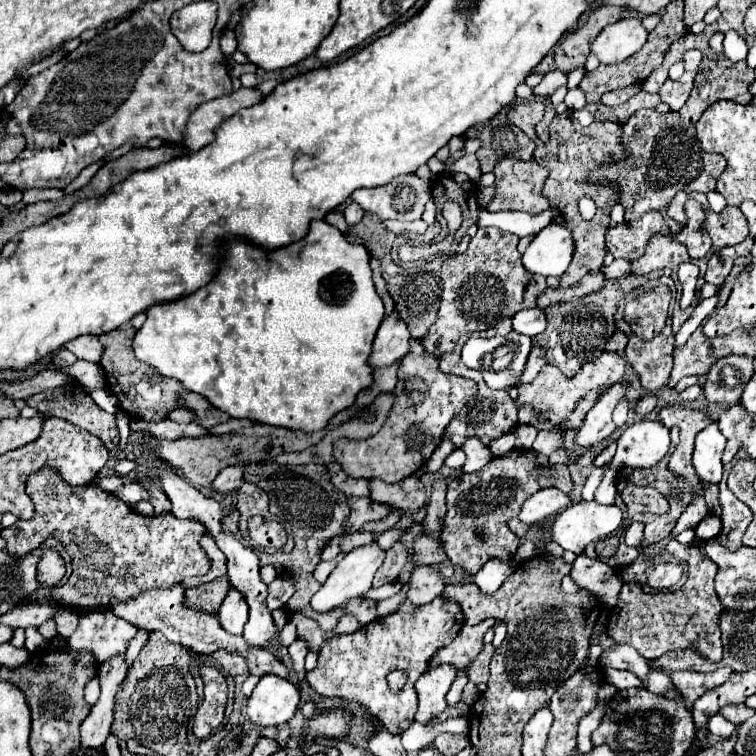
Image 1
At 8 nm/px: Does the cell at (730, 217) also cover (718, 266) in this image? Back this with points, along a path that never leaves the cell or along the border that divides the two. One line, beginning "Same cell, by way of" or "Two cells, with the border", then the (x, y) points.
Two cells, with the border (706, 283), (704, 273), (706, 272), (708, 259), (715, 252), (721, 250), (721, 248), (740, 244), (748, 237)

